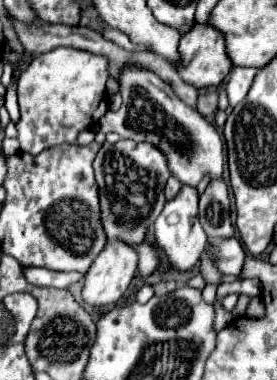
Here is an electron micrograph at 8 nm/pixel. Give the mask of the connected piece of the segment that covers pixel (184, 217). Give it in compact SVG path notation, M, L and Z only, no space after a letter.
M183 184L181 192L177 194L177 200L171 200L169 204L165 204L161 216L153 224L153 234L157 236L157 246L169 256L171 264L181 272L189 270L193 264L197 264L203 258L205 244L207 244L207 234L199 222L197 202L199 202L197 188Z

